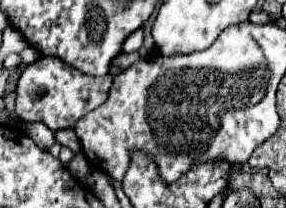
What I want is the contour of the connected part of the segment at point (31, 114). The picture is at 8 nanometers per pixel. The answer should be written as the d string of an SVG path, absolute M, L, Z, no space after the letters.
M42 56L22 70L16 86L16 114L24 122L44 122L54 132L62 128L74 128L80 116L106 100L110 86L112 76L88 76L64 64L64 60L56 56Z

